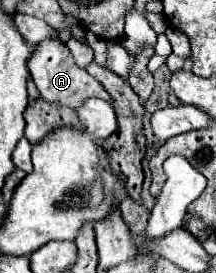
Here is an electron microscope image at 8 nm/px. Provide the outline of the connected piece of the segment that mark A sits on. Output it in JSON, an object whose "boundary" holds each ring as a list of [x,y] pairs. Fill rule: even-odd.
{"boundary":[[[43,39],[35,43],[33,55],[29,57],[29,73],[37,85],[39,95],[51,103],[61,103],[71,109],[77,109],[85,99],[91,99],[91,97],[99,97],[109,103],[113,101],[111,95],[105,91],[105,87],[97,79],[93,79],[85,69],[77,67],[73,55],[65,47],[65,43],[61,43],[59,39]]]}

